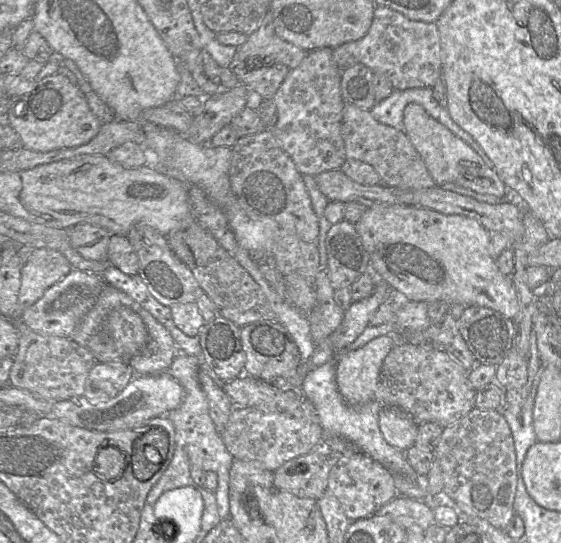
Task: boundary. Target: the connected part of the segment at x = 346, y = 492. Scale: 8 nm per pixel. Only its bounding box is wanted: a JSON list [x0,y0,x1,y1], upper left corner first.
[328,452,399,521]

